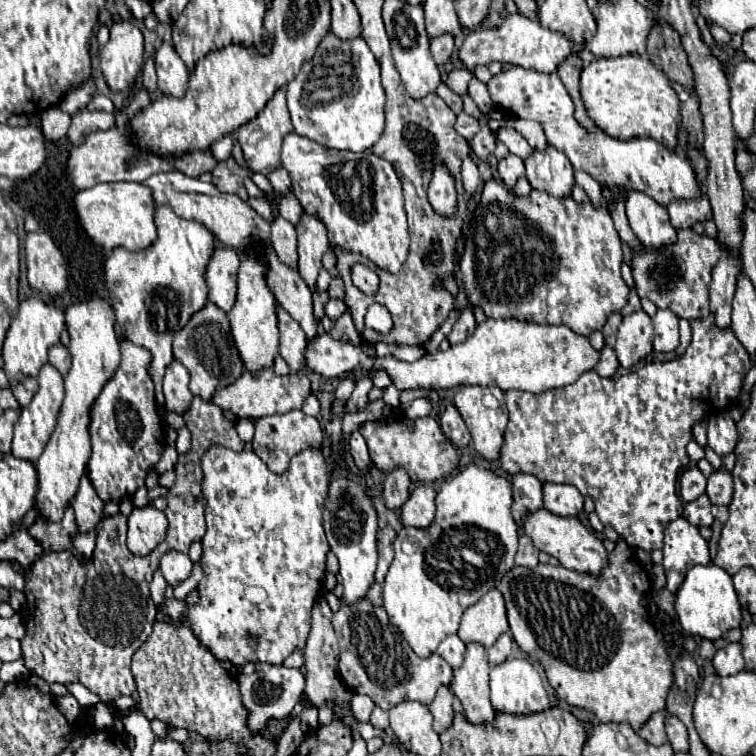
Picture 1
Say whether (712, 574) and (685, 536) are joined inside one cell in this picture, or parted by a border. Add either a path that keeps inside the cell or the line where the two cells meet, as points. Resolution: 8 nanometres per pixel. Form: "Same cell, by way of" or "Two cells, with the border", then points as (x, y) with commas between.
Two cells, with the border (675, 594), (680, 588), (681, 582), (685, 579), (685, 574), (694, 565), (709, 565), (712, 561)

